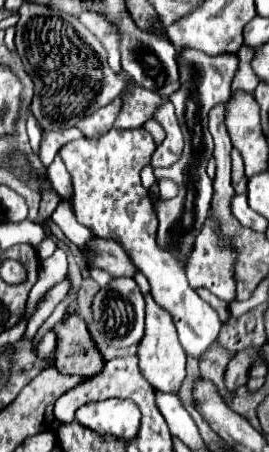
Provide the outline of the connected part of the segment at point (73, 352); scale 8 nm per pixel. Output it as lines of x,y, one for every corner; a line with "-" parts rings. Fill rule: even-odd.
68,318
54,330
66,330
66,334
58,334
56,342
56,368
66,374
80,374
90,378
98,374
104,366
98,350
94,348
88,328
80,318

